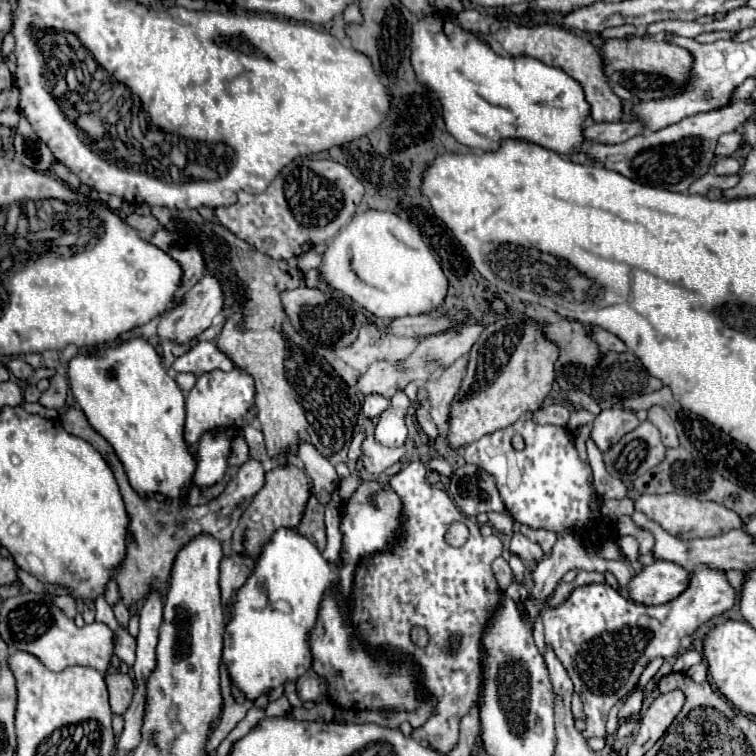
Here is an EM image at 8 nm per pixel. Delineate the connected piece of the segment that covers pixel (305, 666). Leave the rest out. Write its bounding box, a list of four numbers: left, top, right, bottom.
[222,527,338,699]

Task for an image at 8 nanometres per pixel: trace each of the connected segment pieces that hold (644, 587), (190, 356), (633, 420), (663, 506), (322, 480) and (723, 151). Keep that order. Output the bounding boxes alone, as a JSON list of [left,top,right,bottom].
[[628,559,690,605],[172,341,234,377],[592,407,640,453],[636,493,742,539],[298,441,338,503],[716,131,742,157]]

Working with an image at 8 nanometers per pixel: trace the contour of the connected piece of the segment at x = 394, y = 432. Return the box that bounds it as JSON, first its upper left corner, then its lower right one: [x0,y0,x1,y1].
[376,389,410,447]

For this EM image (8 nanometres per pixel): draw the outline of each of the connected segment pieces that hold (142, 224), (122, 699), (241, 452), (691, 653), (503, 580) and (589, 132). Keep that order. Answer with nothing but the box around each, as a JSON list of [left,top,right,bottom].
[[126,213,160,241],[106,667,134,715],[230,427,248,469],[672,649,702,673],[492,557,512,591],[584,121,642,145]]

